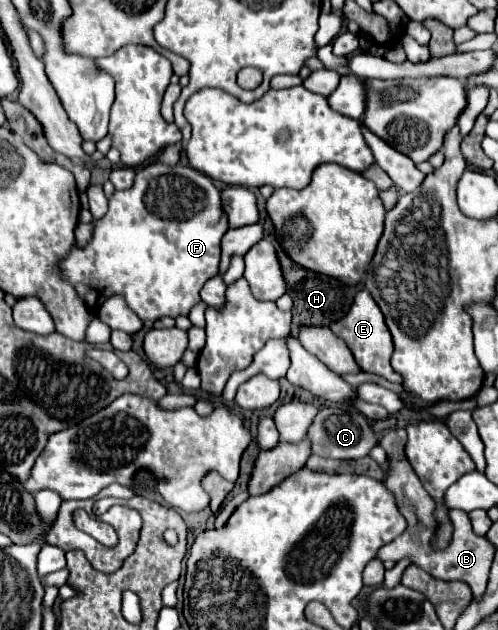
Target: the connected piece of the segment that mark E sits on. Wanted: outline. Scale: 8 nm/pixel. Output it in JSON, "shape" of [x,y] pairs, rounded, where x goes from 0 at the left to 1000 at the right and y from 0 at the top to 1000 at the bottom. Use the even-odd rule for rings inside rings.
{"shape":[[[723,460],[715,467],[711,483],[699,492],[699,498],[683,511],[667,511],[663,521],[679,537],[687,537],[699,546],[703,559],[711,562],[711,571],[719,575],[719,581],[731,590],[751,590],[759,597],[771,597],[783,606],[807,606],[807,597],[795,594],[783,581],[783,565],[787,565],[787,556],[791,556],[787,533],[779,527],[779,517],[771,511],[771,502],[767,502],[763,489],[755,486],[755,479],[739,467],[739,460]]]}

